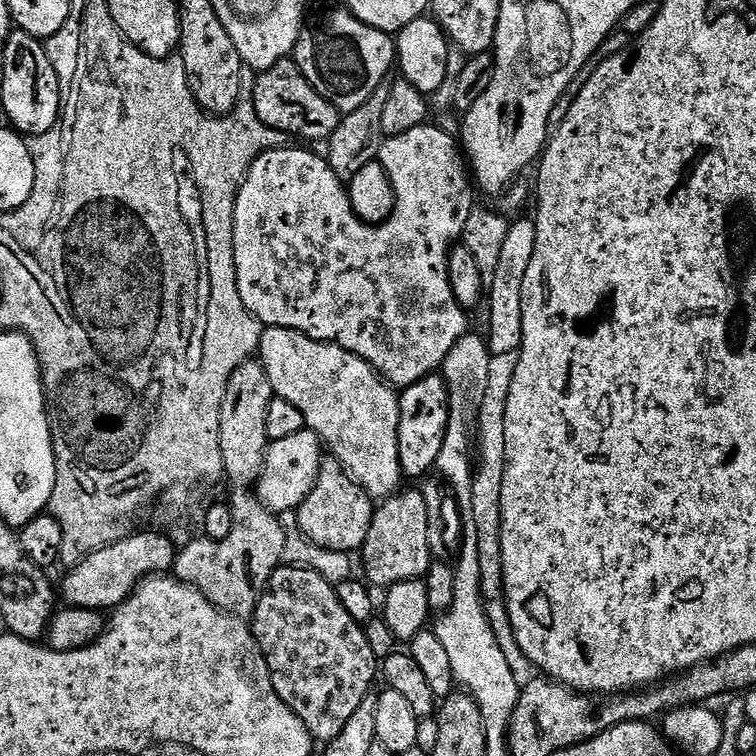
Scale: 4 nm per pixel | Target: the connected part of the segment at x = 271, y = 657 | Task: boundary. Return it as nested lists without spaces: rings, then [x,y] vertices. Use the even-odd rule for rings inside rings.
[[[281,566],[270,578],[267,588],[256,603],[256,611],[250,617],[250,627],[270,670],[274,690],[294,714],[306,726],[313,741],[327,742],[342,734],[342,726],[362,706],[362,698],[373,691],[372,683],[378,680],[378,661],[364,628],[350,614],[342,602],[338,602],[336,589],[326,578],[314,570],[295,566]]]

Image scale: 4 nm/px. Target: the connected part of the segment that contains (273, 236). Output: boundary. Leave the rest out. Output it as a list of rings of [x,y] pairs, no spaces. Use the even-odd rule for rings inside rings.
[[[429,122],[414,130],[406,130],[406,134],[385,139],[378,157],[384,165],[386,174],[394,186],[396,205],[392,217],[385,224],[365,224],[356,219],[352,213],[352,203],[348,197],[345,181],[339,180],[334,170],[328,165],[323,155],[315,156],[307,152],[307,147],[289,146],[286,148],[271,148],[263,152],[250,166],[246,178],[236,192],[236,205],[233,210],[233,262],[237,272],[238,292],[246,310],[252,312],[264,326],[269,328],[289,328],[301,332],[311,340],[323,340],[326,344],[337,344],[342,350],[350,350],[358,358],[362,358],[379,376],[383,376],[393,388],[403,390],[422,378],[433,375],[441,367],[446,356],[465,333],[469,331],[465,309],[458,306],[454,298],[454,290],[450,290],[450,274],[448,273],[448,252],[454,242],[463,237],[466,222],[470,222],[470,214],[474,211],[472,204],[472,188],[470,172],[462,155],[461,145],[448,132],[435,128],[435,123]]]

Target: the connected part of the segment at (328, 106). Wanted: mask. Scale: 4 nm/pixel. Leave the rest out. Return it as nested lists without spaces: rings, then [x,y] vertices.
[[[295,59],[280,60],[265,72],[259,73],[255,79],[256,85],[252,88],[250,99],[258,118],[262,118],[266,126],[284,132],[290,138],[296,139],[297,136],[300,139],[297,141],[300,142],[324,142],[334,134],[334,130],[338,130],[342,113],[330,102],[326,102],[326,98],[322,98],[322,94],[318,94],[314,86],[310,86],[310,82],[296,65]]]

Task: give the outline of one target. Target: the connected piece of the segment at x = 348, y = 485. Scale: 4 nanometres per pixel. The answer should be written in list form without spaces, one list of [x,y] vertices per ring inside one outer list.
[[[321,459],[314,488],[296,509],[298,526],[310,542],[326,550],[338,550],[356,554],[363,549],[366,534],[370,534],[370,522],[374,511],[373,497],[362,486],[358,486],[348,471],[334,459]]]

